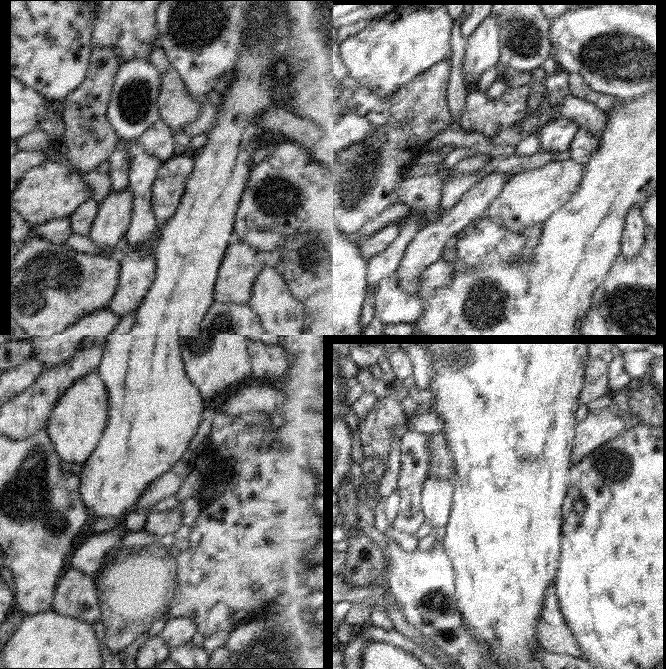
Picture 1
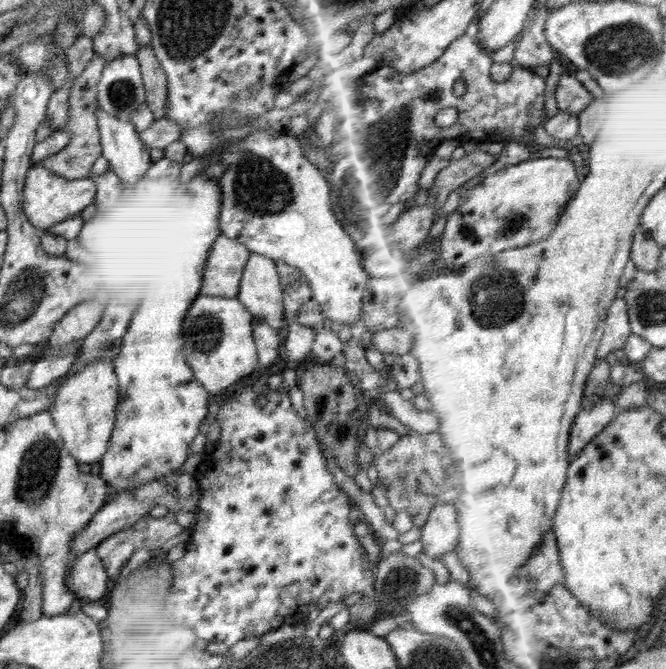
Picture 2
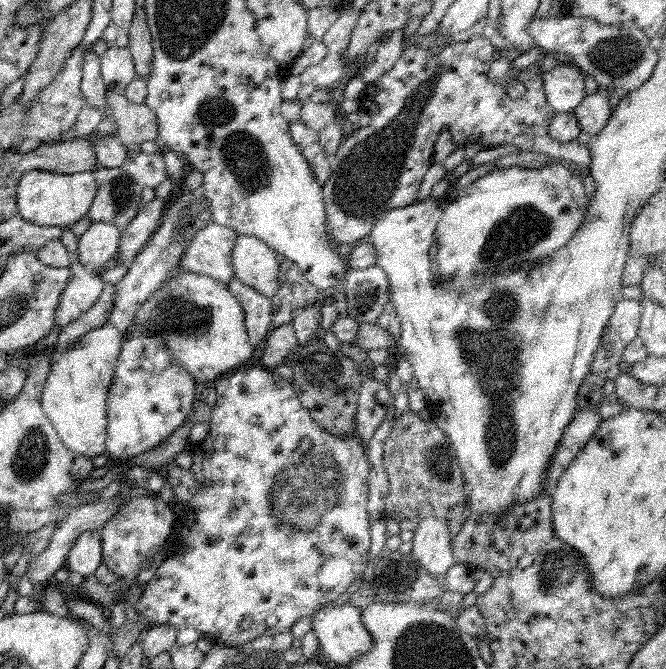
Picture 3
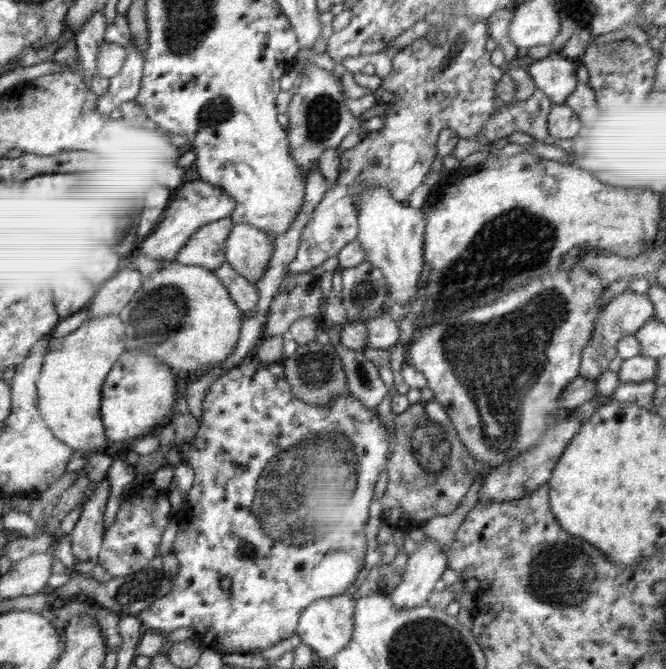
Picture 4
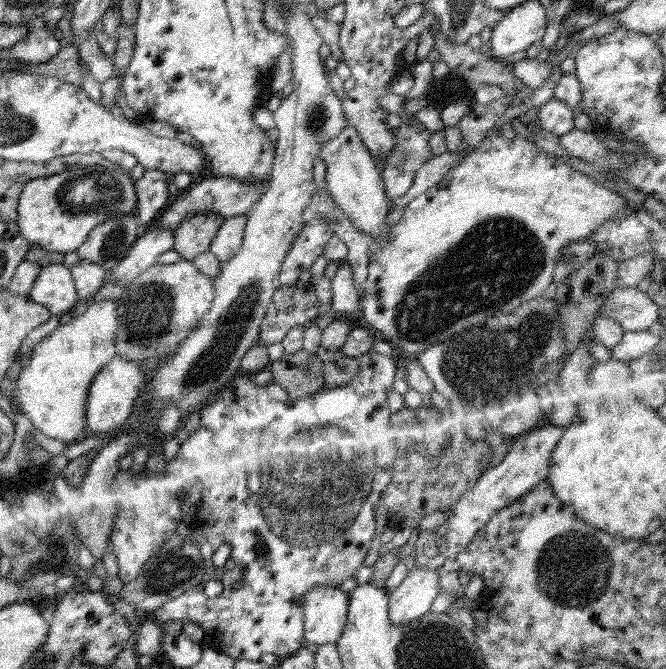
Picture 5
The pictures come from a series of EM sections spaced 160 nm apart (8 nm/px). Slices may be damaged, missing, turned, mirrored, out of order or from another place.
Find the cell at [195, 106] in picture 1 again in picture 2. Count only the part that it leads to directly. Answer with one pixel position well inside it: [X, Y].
[156, 83]

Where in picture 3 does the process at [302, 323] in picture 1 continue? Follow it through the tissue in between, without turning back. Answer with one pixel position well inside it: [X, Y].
[254, 263]

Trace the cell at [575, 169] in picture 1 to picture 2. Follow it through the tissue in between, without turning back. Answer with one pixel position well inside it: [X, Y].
[520, 206]

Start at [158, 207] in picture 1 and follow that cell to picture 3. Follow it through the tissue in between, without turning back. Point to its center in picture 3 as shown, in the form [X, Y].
[148, 170]

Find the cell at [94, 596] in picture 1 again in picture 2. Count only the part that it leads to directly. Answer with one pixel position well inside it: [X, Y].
[90, 581]

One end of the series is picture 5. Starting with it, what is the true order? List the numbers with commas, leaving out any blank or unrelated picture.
5, 4, 3, 2, 1

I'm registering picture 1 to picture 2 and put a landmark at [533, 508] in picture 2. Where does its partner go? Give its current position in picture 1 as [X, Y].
[531, 517]

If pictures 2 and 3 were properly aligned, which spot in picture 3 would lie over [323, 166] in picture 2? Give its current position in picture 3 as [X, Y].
[320, 159]

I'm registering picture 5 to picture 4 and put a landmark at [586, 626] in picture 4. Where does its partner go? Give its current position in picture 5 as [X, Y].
[593, 624]

